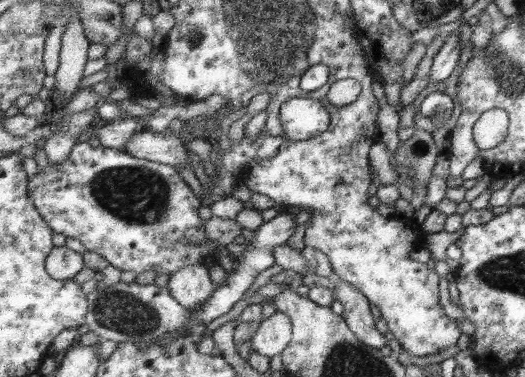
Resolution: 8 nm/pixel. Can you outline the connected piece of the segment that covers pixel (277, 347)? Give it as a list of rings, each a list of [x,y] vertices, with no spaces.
[[[277,311],[266,320],[261,320],[259,328],[250,338],[250,348],[271,359],[277,354],[282,354],[291,337],[290,318],[285,313]]]

